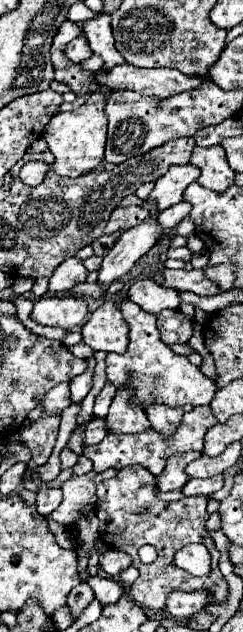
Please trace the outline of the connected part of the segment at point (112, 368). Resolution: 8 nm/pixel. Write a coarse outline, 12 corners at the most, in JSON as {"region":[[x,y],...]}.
{"region":[[122,300],[130,346],[108,380],[132,404],[208,404],[216,384],[160,340],[156,316]]}

